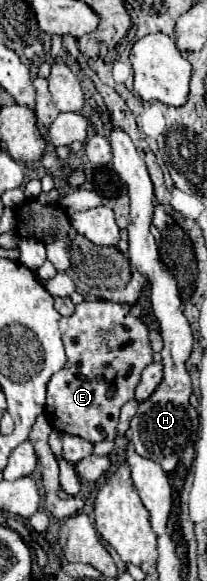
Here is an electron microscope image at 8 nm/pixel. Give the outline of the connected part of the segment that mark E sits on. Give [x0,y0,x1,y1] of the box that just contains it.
[44,299,154,443]

